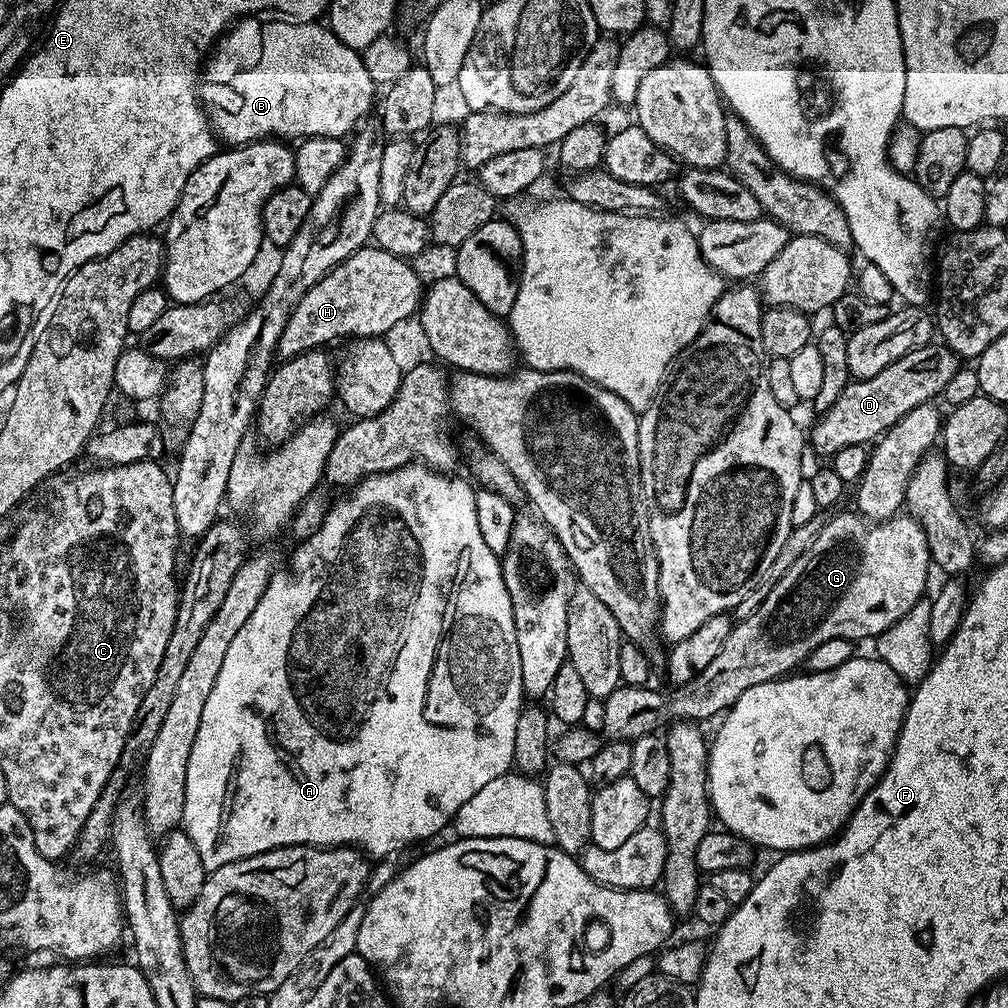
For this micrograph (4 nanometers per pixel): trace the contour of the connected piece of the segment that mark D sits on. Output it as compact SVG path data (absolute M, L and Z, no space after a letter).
M933 342L898 358L898 362L890 362L890 366L886 366L886 370L874 374L874 378L853 379L844 387L842 394L838 394L836 401L826 409L823 413L824 417L813 426L812 436L810 432L811 447L813 444L825 458L831 458L836 455L838 450L842 450L846 446L871 445L879 440L888 429L894 427L902 417L910 414L910 410L935 401L943 393L946 382L950 382L950 378L954 378L957 367L958 357L943 343Z

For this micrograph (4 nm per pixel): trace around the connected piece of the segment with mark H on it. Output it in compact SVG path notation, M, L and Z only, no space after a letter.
M375 246L360 248L344 259L299 300L283 327L276 346L277 357L281 361L292 360L338 338L380 338L397 322L415 315L422 303L424 282L409 264L407 259Z

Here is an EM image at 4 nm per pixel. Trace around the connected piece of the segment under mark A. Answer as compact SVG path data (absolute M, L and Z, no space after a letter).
M413 462L402 466L393 472L383 472L377 476L367 476L355 488L347 493L345 500L331 505L324 521L320 523L314 535L307 540L299 541L292 552L292 561L288 568L281 567L273 571L270 582L266 586L266 594L262 594L262 602L254 606L254 614L246 618L246 626L238 630L234 642L226 650L226 659L222 661L222 670L218 673L218 682L214 682L214 690L210 690L210 698L206 698L206 707L202 709L202 720L198 726L198 734L194 738L194 746L190 750L190 762L186 766L186 792L184 794L183 831L198 846L198 854L202 858L202 866L208 871L218 870L218 866L226 866L230 862L238 862L242 858L250 858L254 854L269 852L275 848L285 848L295 844L311 844L322 848L333 846L355 846L361 852L372 858L392 858L395 852L416 844L419 840L428 840L436 836L444 827L446 829L453 823L458 810L486 782L507 773L513 767L514 758L514 730L518 727L518 714L525 707L526 697L522 686L522 658L518 658L518 638L514 630L514 610L510 606L510 594L506 590L506 582L502 578L500 569L501 557L490 547L486 546L481 531L478 530L478 517L475 509L475 496L472 487L464 480L459 480L456 474L445 474L435 471L427 464Z

